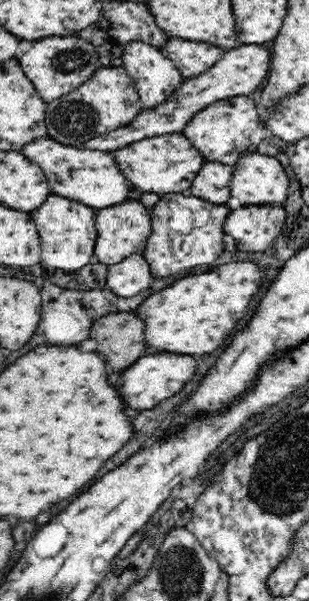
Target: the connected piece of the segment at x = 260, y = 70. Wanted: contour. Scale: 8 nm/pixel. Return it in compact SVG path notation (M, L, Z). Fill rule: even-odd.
M251 44L225 51L223 57L214 63L207 71L193 77L185 78L163 102L153 107L141 107L135 119L117 131L109 131L83 143L82 147L109 152L113 147L123 147L123 143L133 143L135 139L181 133L183 127L194 118L195 113L205 109L211 103L235 96L254 96L263 88L270 71L271 48L266 44Z

